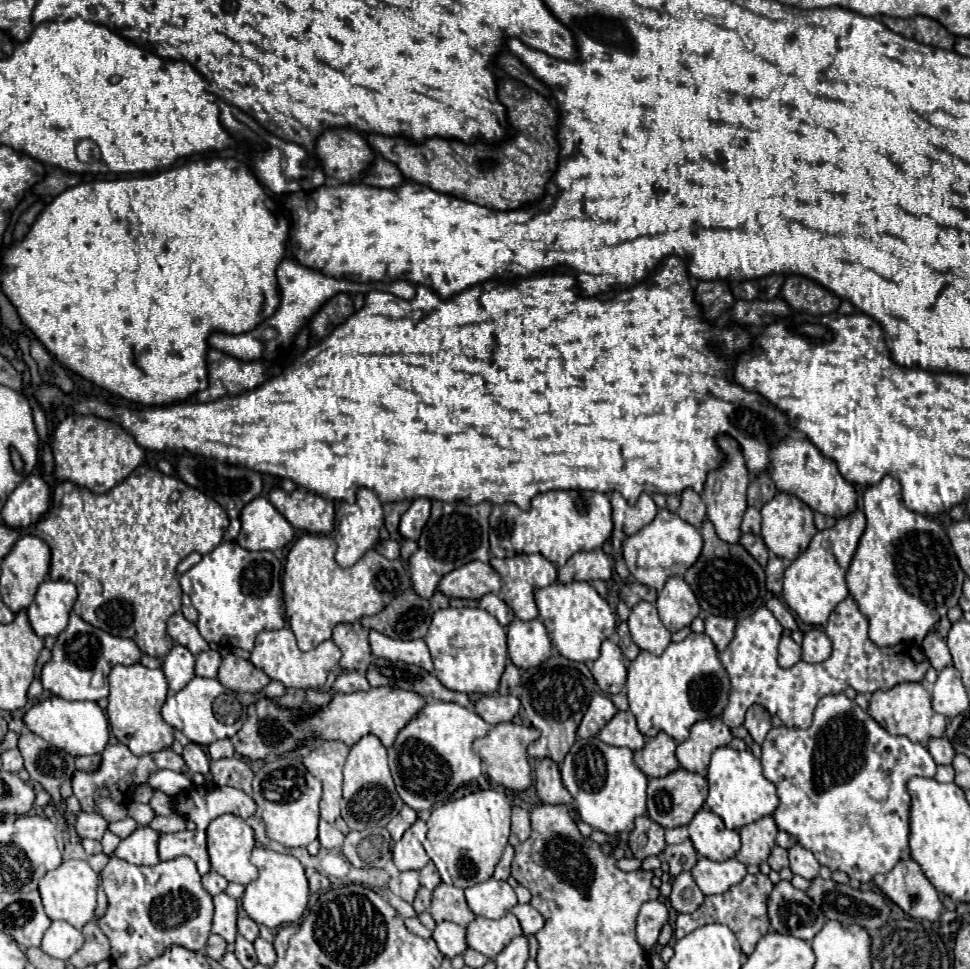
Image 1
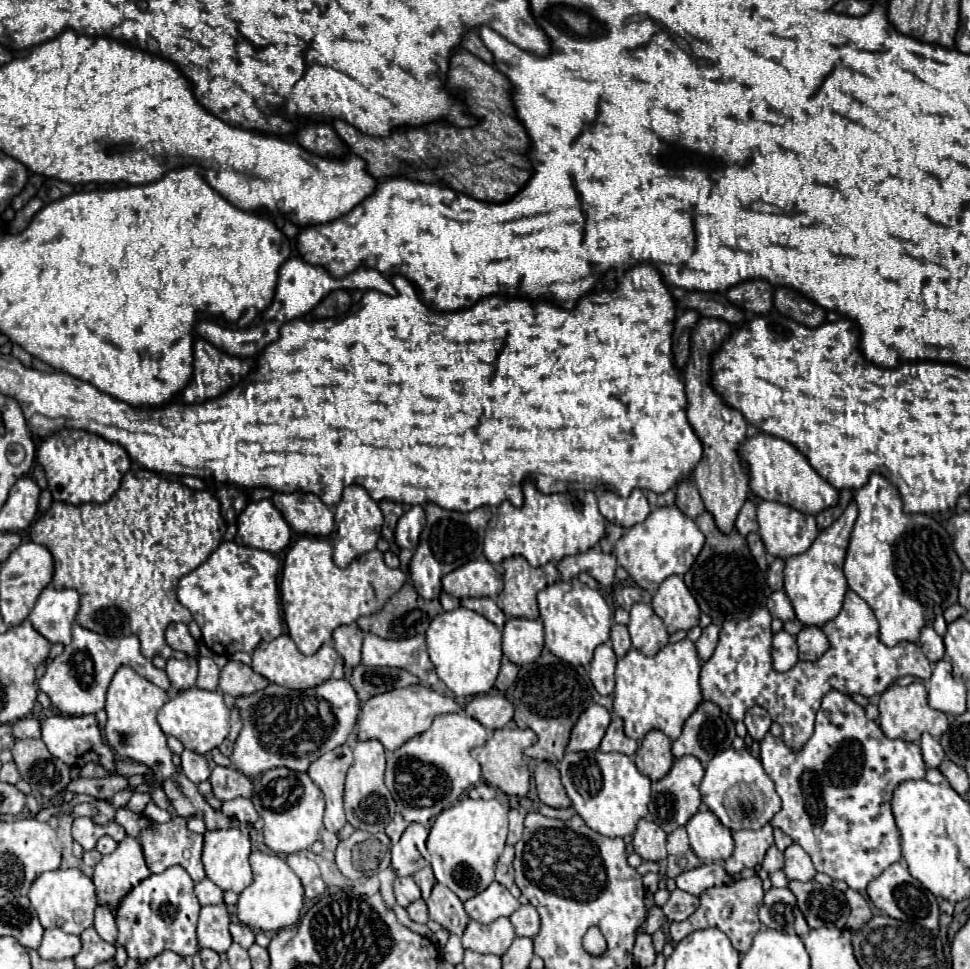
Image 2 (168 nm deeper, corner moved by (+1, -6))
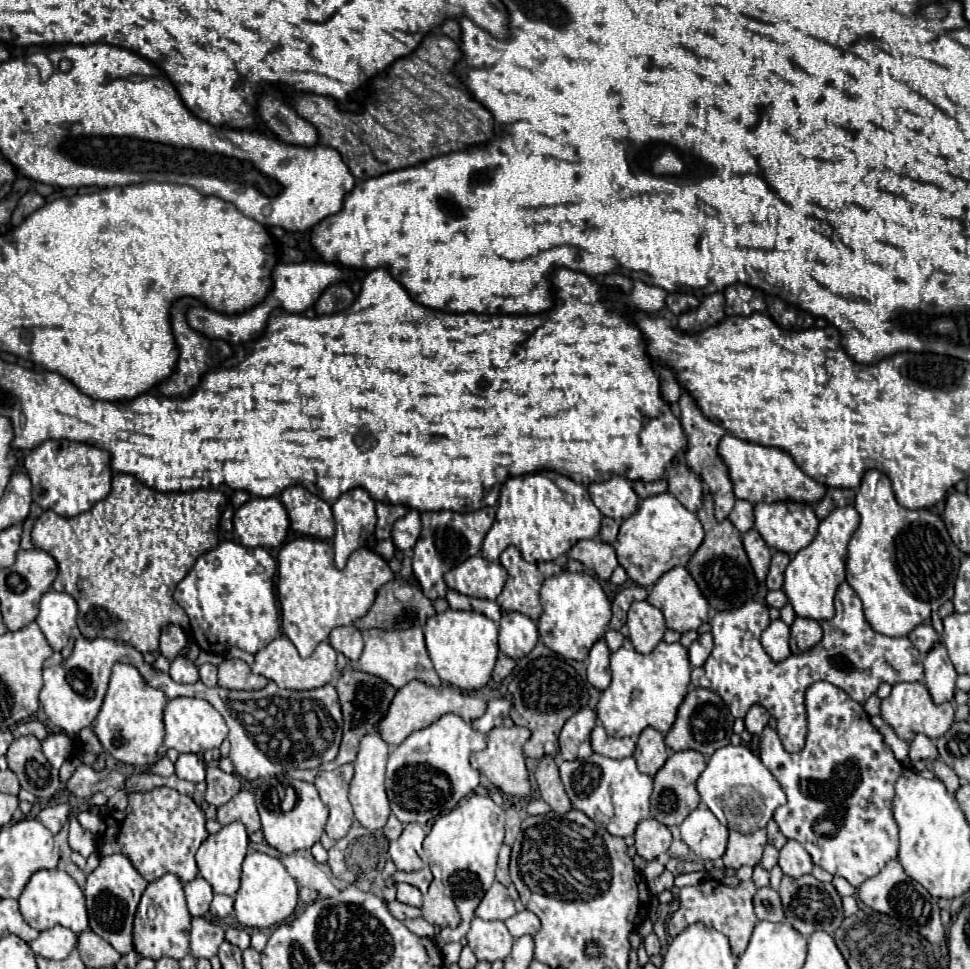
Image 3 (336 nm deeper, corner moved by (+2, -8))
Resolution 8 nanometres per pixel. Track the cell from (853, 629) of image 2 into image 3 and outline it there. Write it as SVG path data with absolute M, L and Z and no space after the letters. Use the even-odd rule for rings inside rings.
M842 583L834 597L836 615L822 621L824 637L812 649L790 655L774 663L760 642L761 633L770 624L769 609L764 603L750 601L734 611L718 611L710 619L714 649L702 667L692 669L692 685L718 693L734 717L744 717L752 705L762 705L778 721L778 735L786 751L800 751L806 741L804 693L814 681L828 681L844 689L854 701L866 703L880 683L922 681L924 657L908 637L886 637L876 633L862 611L862 601L848 583Z

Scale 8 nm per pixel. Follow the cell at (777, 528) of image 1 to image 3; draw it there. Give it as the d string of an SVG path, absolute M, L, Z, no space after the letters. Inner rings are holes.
M778 501L778 503L756 503L754 505L756 515L756 531L764 537L764 541L774 549L788 555L798 553L802 547L810 545L816 531L818 531L818 517L814 515L812 505L808 503L796 503L796 501Z

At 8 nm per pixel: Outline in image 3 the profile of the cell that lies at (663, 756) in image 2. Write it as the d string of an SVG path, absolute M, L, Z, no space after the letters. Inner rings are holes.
M646 727L640 733L640 739L636 743L634 759L638 763L638 769L650 777L656 775L656 771L666 763L668 759L668 747L664 743L664 735L656 731L654 727Z

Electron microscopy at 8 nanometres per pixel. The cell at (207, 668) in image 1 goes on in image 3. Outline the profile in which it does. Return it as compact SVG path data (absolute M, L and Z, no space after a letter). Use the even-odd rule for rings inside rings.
M204 663L204 665L200 667L200 681L202 681L204 685L214 687L216 681L218 681L218 669L216 669L214 665L210 665L210 663Z

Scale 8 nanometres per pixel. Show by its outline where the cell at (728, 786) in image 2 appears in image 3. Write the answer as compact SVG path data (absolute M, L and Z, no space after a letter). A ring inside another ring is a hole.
M726 745L714 751L706 769L698 777L698 793L720 823L740 833L752 833L766 827L774 811L786 803L780 783L746 745Z

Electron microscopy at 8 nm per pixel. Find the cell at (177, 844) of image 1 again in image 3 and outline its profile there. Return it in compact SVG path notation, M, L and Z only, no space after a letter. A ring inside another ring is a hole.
M156 787L152 791L134 791L128 795L124 813L112 811L104 817L106 831L98 837L98 855L122 853L130 859L134 869L148 881L156 881L166 873L176 875L182 883L198 875L194 853L208 837L206 817L198 803L188 795L180 795L170 787Z

